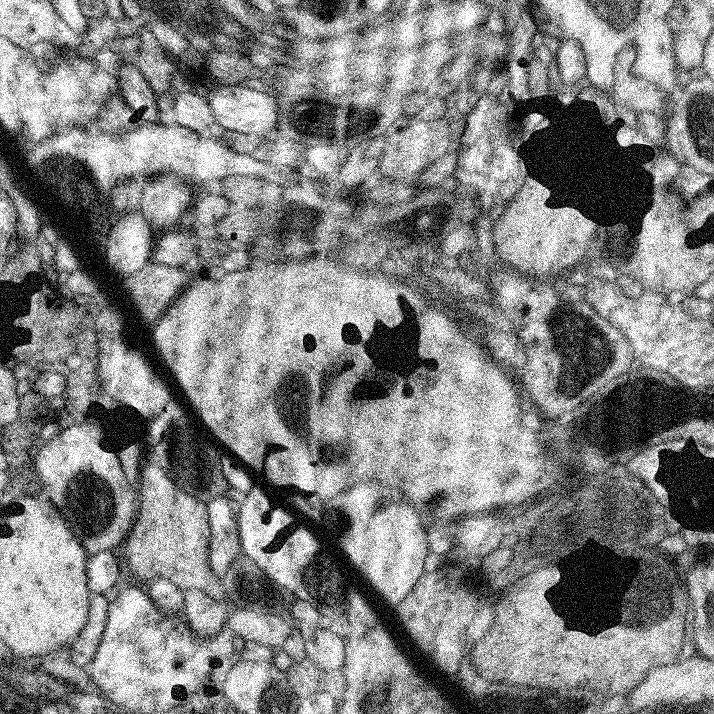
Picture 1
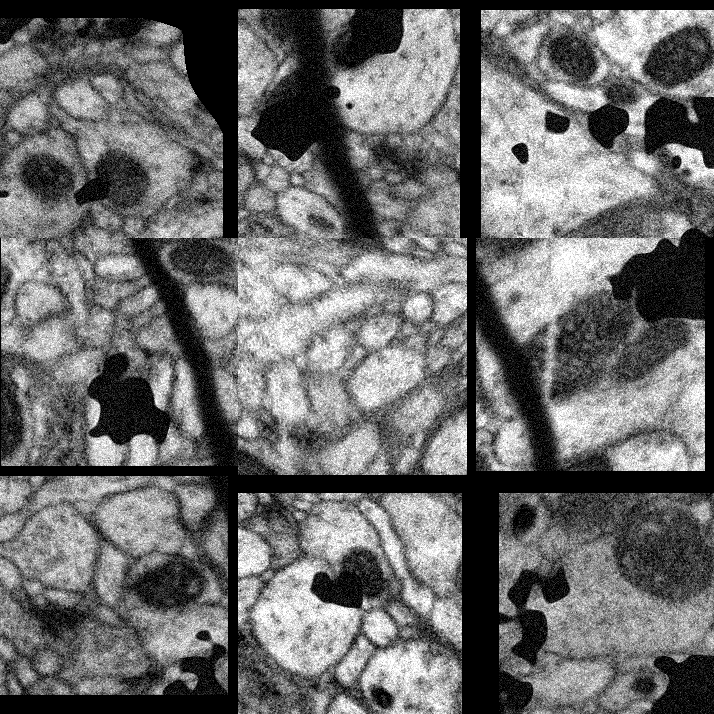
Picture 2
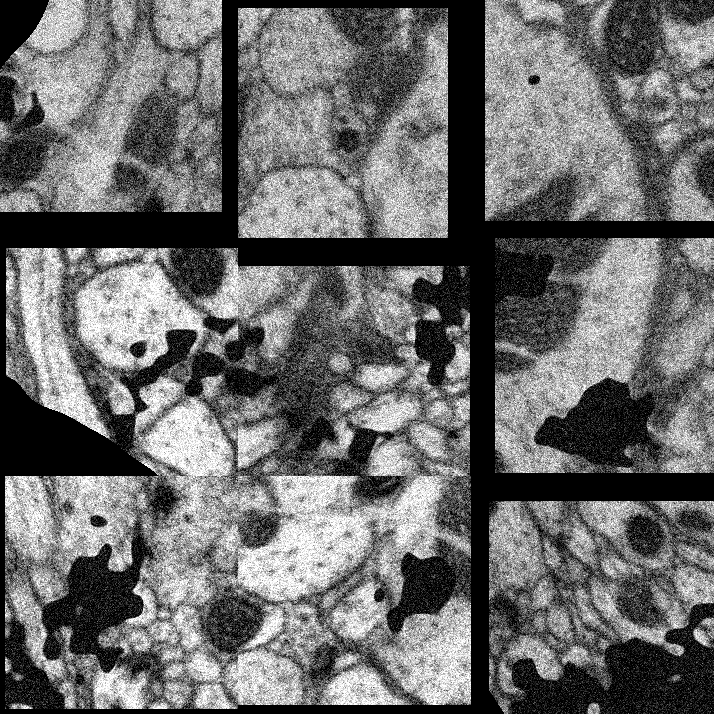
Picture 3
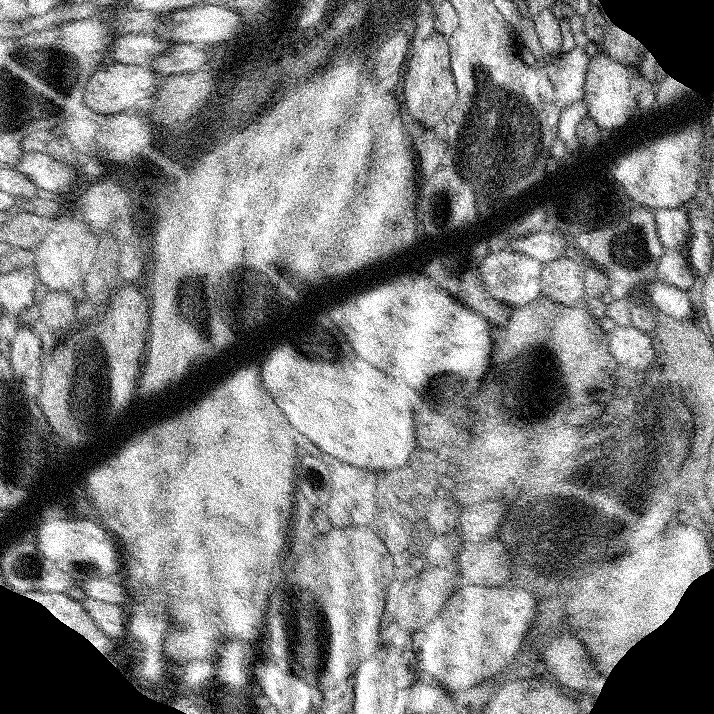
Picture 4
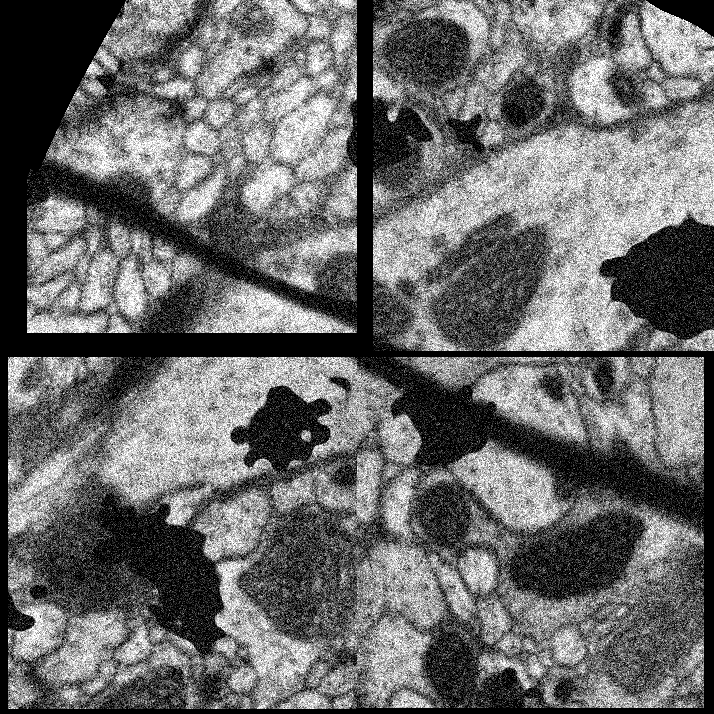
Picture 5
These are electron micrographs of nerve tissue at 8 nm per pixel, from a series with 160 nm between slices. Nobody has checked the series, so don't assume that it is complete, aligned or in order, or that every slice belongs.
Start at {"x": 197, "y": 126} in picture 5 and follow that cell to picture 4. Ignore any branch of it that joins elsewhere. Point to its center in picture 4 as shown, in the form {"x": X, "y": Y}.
{"x": 12, "y": 182}

